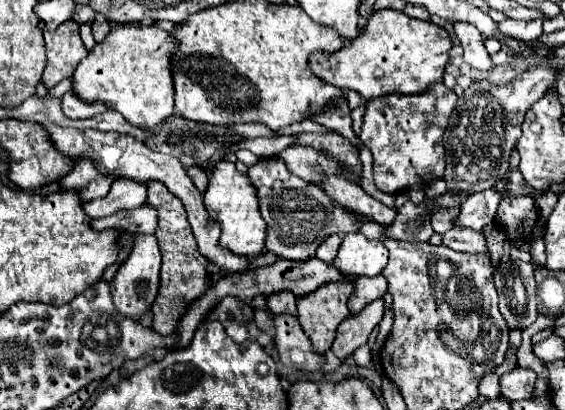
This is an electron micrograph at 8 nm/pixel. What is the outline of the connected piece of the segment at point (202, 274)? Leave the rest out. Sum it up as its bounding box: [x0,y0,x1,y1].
[147,180,209,336]

